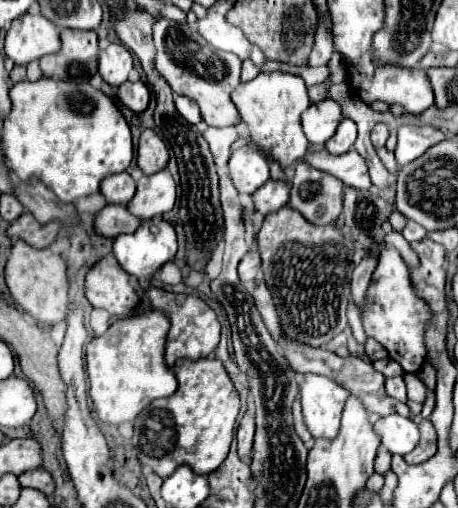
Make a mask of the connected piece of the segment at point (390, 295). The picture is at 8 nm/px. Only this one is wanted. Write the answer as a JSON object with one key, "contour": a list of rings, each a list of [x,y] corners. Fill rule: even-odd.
{"contour":[[[383,248],[379,254],[379,264],[373,272],[371,286],[367,290],[369,298],[365,304],[365,318],[363,328],[367,336],[373,336],[377,342],[383,344],[387,354],[403,366],[405,372],[419,372],[425,358],[425,328],[433,318],[433,310],[425,300],[421,300],[413,292],[413,284],[409,280],[409,270],[403,264],[399,252],[395,248]]]}

